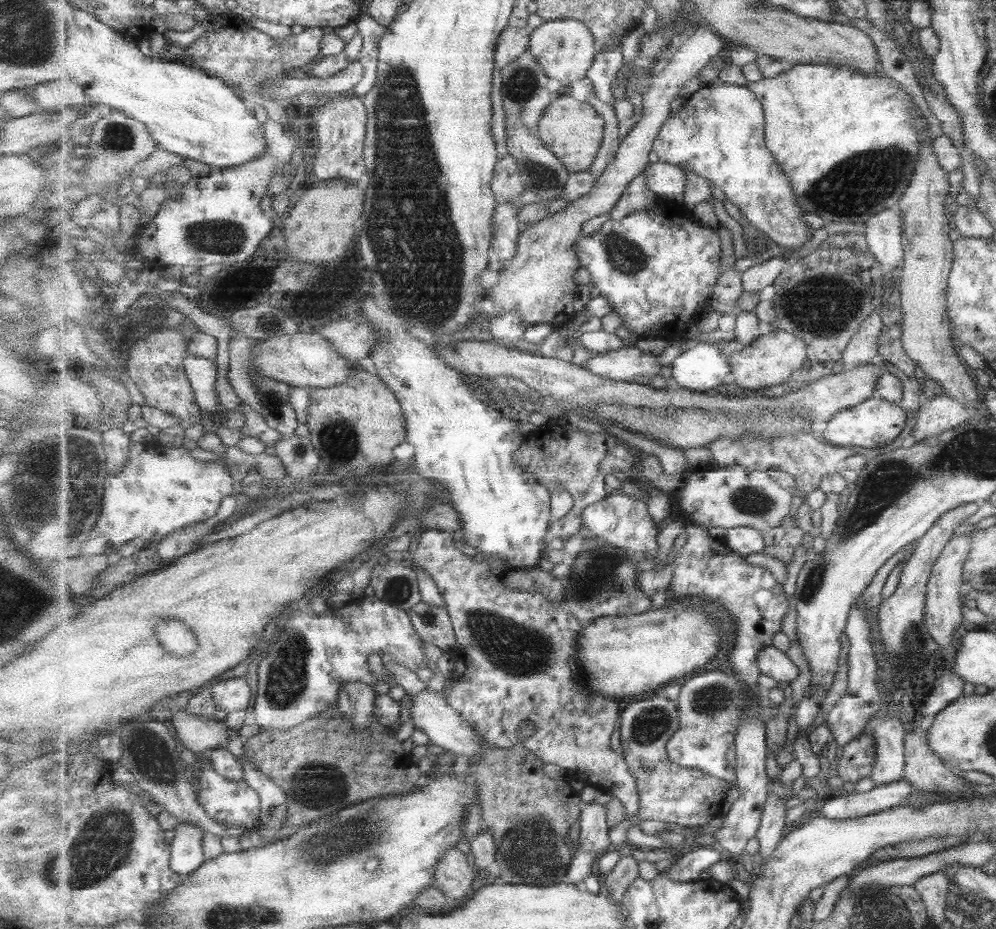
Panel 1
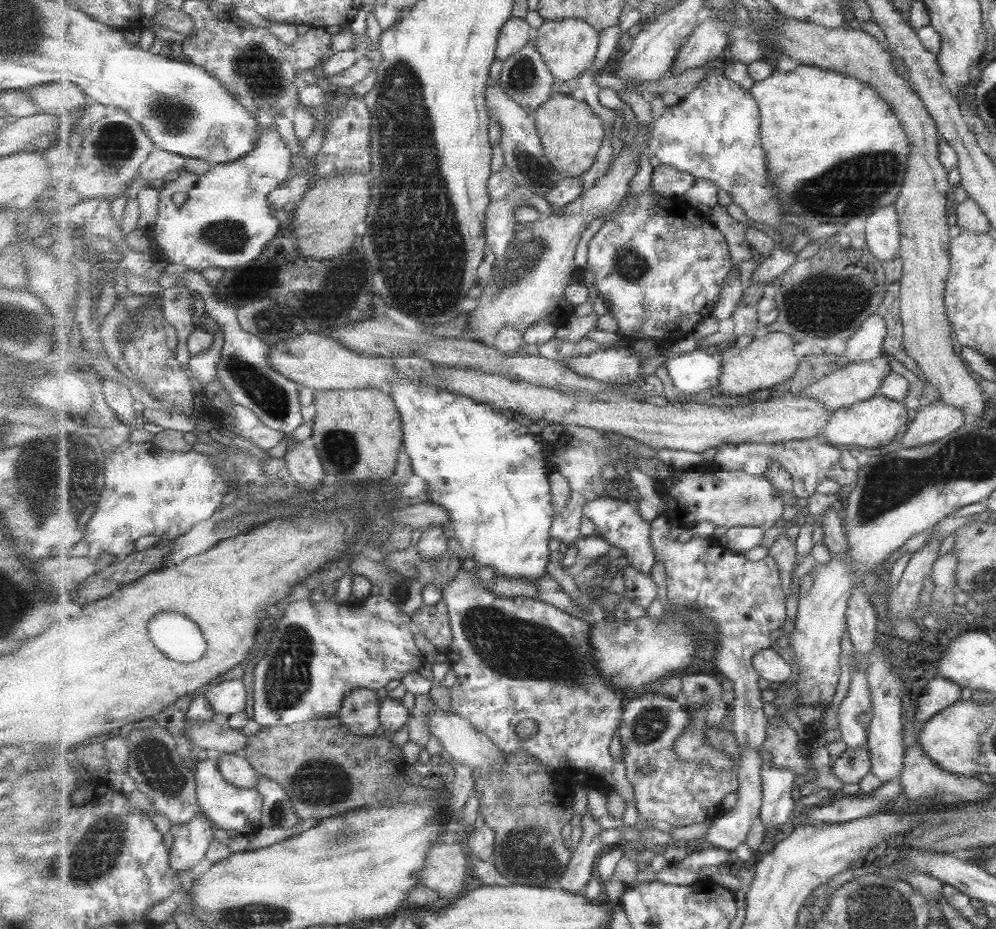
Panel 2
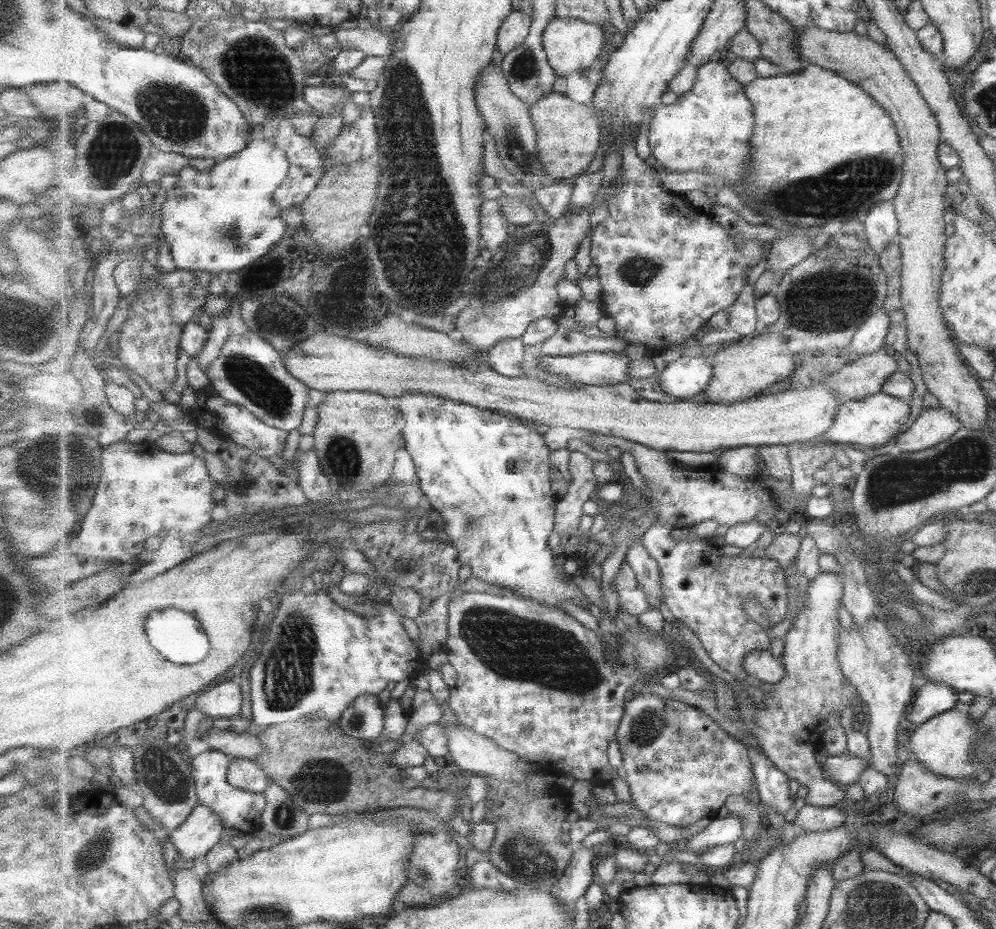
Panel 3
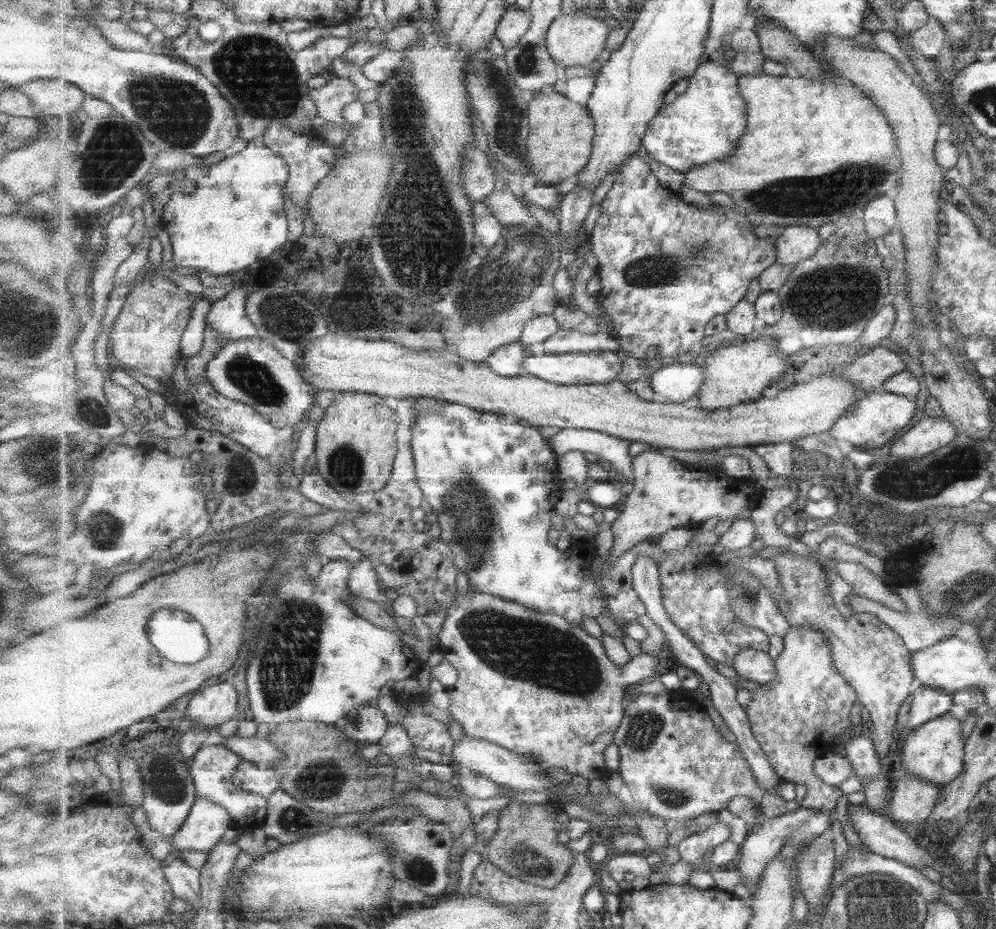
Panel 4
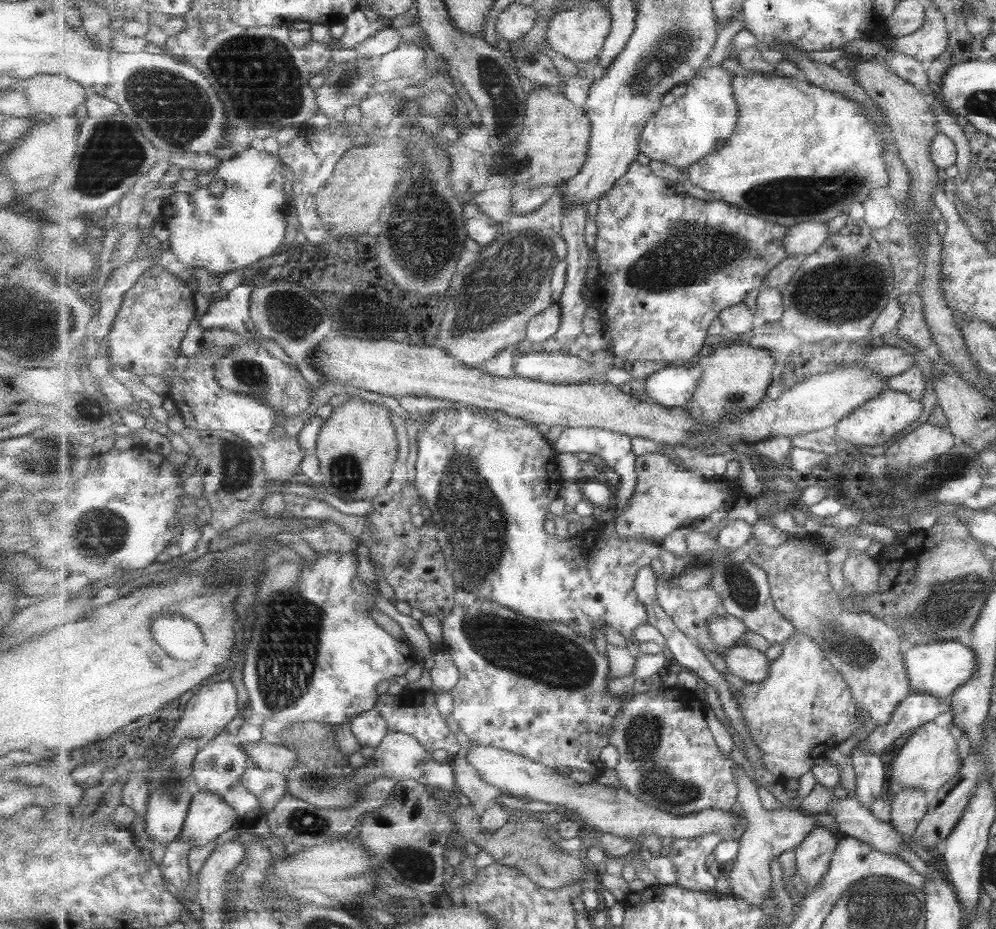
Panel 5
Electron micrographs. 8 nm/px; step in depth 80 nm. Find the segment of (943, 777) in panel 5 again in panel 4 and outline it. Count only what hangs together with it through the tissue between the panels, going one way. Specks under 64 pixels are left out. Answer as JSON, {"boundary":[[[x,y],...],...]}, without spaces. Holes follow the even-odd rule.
{"boundary":[[[949,714],[940,716],[922,724],[914,729],[904,742],[900,765],[907,774],[914,774],[931,784],[944,786],[955,780],[961,773],[961,732],[959,732],[959,720]]]}

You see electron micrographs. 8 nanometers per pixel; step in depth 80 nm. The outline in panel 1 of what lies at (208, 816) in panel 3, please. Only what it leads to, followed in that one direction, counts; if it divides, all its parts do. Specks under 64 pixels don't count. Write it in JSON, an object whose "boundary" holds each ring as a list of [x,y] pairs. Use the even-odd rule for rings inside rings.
{"boundary":[[[179,824],[170,843],[170,865],[177,874],[192,874],[206,862],[203,852],[205,832],[198,825]]]}

